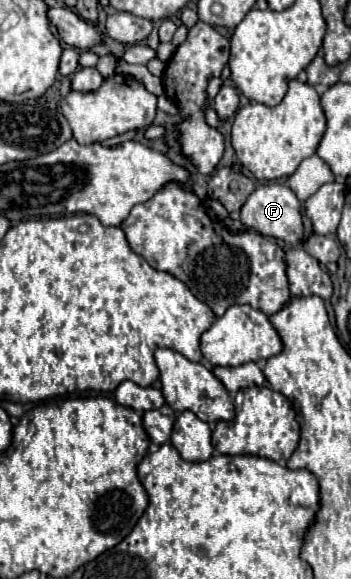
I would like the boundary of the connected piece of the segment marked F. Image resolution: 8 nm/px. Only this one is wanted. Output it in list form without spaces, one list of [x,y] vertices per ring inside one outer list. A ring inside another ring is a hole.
[[[279,182],[259,184],[257,190],[247,198],[241,208],[241,222],[247,228],[261,232],[267,238],[283,240],[285,244],[299,246],[303,242],[303,222],[301,222],[301,202],[297,200],[295,192]]]

